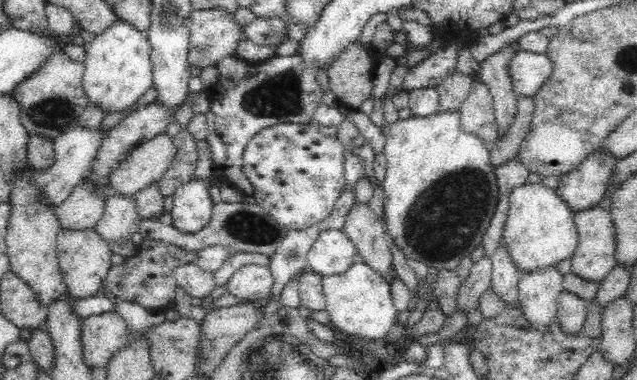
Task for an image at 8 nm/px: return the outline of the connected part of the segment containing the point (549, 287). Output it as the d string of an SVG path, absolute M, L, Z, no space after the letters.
M555 265L539 267L520 274L518 281L520 310L533 327L545 327L555 319L564 275Z

